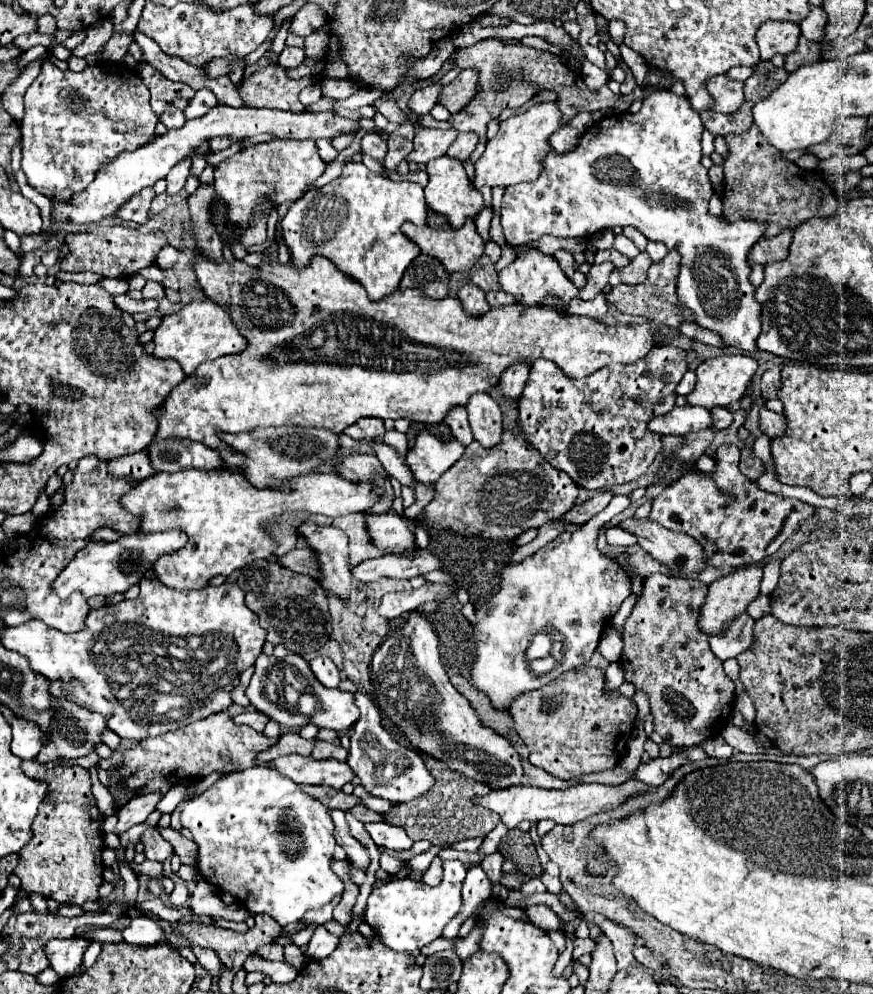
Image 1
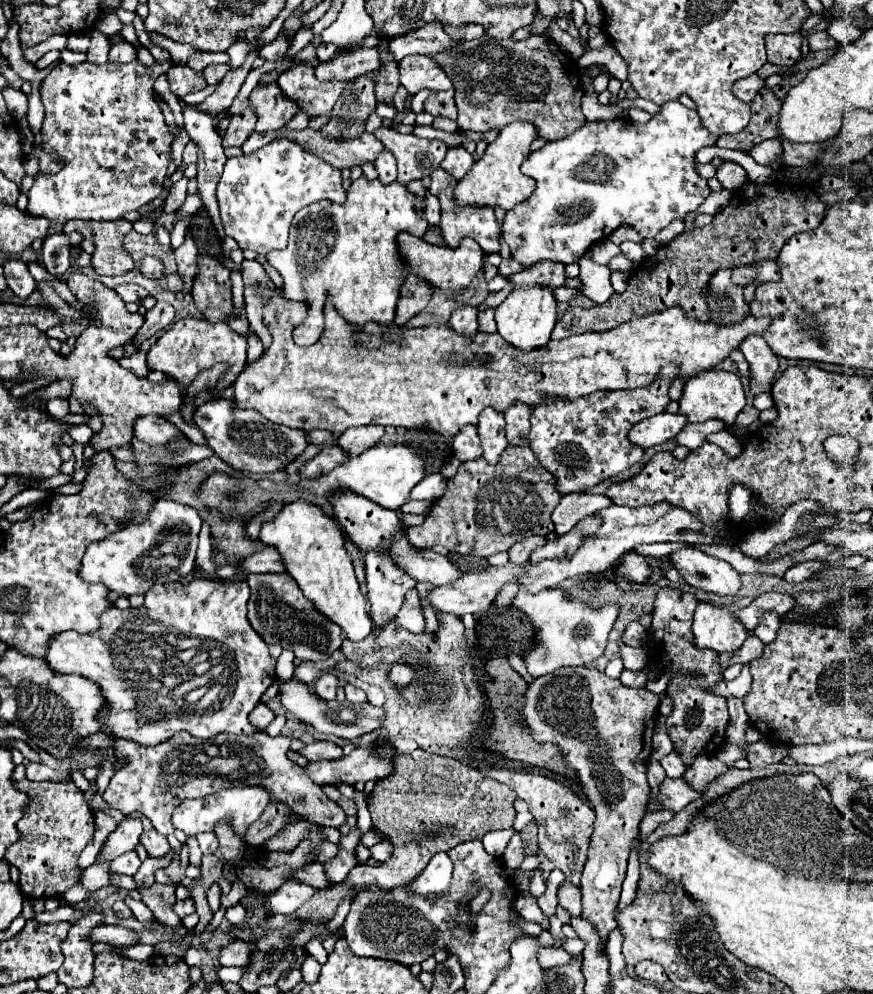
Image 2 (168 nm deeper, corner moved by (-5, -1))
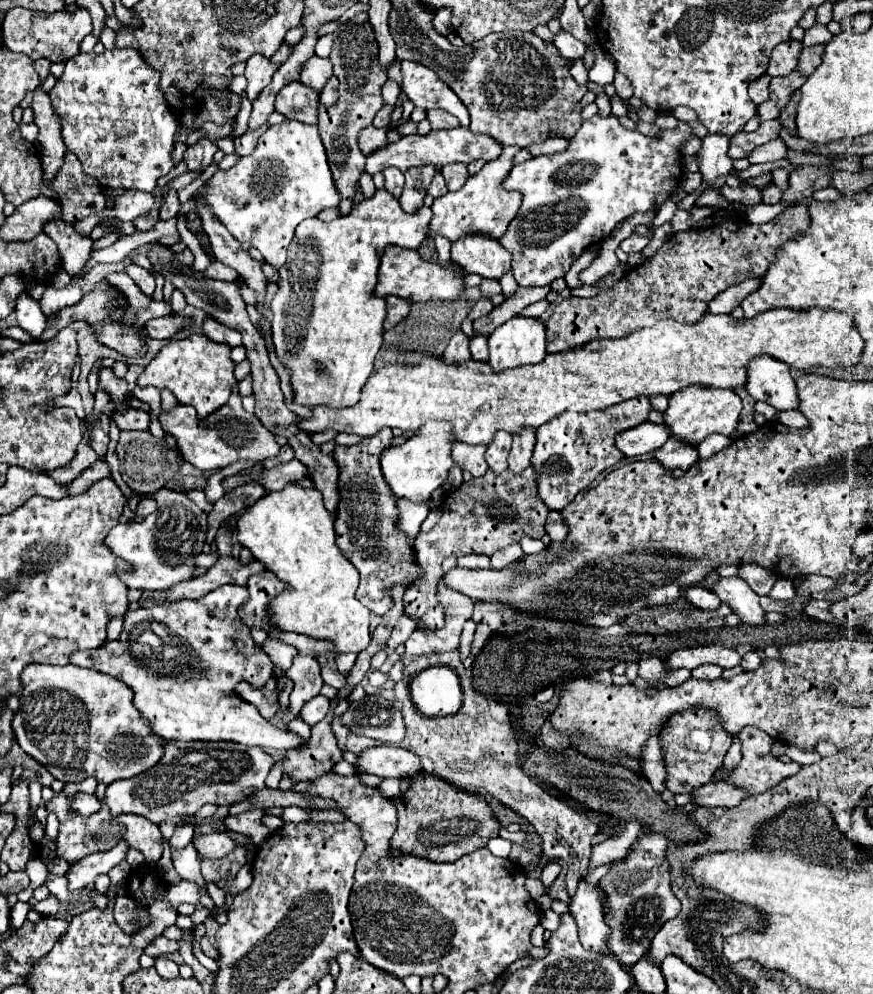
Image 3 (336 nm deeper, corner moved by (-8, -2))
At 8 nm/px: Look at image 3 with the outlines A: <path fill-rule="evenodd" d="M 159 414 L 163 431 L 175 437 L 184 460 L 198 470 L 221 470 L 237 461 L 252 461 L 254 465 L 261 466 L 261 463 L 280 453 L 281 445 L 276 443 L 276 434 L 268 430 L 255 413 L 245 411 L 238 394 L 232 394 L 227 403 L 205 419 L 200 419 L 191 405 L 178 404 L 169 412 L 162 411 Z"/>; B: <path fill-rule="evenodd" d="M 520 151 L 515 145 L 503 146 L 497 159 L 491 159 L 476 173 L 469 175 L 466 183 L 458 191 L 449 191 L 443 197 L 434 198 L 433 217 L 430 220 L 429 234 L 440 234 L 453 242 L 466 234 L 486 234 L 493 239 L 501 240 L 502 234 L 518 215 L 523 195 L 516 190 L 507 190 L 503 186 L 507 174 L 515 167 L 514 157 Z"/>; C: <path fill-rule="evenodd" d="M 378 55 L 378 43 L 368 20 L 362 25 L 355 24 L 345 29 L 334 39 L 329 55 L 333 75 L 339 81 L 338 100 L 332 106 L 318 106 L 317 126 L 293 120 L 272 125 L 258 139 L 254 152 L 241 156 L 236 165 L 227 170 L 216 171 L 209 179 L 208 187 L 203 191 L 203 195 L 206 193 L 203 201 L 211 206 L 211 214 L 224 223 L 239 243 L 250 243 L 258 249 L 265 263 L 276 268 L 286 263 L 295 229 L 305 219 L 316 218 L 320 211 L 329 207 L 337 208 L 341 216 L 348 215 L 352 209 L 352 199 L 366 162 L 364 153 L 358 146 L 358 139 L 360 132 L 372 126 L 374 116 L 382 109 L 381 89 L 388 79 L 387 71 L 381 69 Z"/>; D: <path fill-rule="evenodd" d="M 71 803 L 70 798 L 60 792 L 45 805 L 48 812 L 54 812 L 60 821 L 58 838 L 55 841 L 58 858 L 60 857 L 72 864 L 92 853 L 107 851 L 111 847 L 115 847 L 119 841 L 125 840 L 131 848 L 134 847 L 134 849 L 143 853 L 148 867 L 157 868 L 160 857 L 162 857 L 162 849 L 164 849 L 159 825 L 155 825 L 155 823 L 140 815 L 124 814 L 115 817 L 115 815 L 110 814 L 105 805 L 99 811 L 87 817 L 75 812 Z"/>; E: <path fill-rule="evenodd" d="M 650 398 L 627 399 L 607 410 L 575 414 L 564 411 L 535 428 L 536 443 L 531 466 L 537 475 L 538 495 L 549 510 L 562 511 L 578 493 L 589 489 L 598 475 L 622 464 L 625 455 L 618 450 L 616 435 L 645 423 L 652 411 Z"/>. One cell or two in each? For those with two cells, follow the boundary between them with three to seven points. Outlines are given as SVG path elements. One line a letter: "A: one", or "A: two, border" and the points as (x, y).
A: one
B: one
C: two, border (317, 126), (334, 184), (341, 196), (337, 207)
D: one
E: one

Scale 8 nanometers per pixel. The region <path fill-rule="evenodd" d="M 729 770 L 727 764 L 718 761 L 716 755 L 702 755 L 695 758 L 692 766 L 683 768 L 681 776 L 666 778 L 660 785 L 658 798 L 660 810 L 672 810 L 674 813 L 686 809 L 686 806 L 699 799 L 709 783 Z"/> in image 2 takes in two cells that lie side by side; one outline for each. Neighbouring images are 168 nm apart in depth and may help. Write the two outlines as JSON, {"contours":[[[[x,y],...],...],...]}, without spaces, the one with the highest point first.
{"contours":[[[[702,755],[702,757],[695,758],[692,766],[683,768],[681,776],[690,783],[691,787],[703,792],[709,783],[715,778],[719,778],[729,770],[727,764],[718,761],[716,755]]],[[[682,776],[672,779],[666,778],[660,785],[658,798],[660,810],[672,810],[674,813],[686,809],[686,806],[699,799],[701,792],[691,787]]]]}

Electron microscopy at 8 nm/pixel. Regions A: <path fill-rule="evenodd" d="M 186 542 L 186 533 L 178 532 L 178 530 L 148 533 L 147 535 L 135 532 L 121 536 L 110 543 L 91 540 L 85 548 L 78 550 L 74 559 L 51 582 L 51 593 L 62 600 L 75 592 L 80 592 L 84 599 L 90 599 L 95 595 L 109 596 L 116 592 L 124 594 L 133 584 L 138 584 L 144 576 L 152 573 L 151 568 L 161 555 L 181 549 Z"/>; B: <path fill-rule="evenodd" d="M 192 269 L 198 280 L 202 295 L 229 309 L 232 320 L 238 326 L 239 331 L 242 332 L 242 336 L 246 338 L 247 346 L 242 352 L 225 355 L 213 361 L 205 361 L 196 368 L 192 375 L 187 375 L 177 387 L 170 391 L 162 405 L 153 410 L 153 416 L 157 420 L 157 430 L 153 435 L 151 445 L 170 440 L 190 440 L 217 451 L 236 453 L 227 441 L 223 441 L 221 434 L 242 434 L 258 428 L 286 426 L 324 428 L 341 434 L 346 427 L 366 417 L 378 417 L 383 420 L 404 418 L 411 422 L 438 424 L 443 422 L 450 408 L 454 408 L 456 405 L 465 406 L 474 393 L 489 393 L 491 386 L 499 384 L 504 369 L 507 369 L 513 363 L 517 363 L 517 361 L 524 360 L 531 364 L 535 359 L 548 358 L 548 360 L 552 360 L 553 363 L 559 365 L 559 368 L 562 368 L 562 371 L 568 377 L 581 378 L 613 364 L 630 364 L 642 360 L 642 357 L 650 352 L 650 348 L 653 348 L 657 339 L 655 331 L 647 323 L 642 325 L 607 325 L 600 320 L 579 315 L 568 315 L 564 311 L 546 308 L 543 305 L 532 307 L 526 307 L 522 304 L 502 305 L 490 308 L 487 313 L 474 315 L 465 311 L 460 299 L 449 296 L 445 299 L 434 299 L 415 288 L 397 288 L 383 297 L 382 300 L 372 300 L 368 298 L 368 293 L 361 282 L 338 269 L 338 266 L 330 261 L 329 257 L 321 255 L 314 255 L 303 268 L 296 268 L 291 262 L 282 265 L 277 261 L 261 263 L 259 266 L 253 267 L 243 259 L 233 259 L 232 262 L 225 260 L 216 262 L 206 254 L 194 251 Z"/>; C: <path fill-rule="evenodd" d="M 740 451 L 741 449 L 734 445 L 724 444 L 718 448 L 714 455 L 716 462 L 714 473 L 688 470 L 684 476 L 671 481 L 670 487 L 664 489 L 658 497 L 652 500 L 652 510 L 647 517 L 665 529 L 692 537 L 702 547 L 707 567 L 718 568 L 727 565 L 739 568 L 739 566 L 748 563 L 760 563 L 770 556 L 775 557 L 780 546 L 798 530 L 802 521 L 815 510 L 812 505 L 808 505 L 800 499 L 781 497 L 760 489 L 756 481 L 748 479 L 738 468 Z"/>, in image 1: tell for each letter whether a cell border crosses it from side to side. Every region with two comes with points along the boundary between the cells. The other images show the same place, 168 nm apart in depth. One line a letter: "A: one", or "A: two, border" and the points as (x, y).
A: one
B: one
C: one

